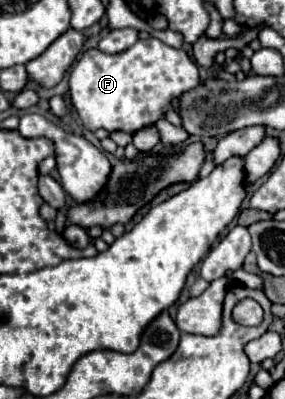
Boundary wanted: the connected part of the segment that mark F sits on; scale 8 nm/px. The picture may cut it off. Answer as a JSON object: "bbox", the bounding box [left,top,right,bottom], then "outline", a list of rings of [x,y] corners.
{"bbox":[69,37,199,133],"outline":[[[155,37],[137,41],[133,47],[117,55],[107,55],[107,53],[101,53],[99,49],[89,49],[75,63],[69,77],[71,103],[77,109],[83,127],[89,131],[97,131],[99,127],[103,127],[109,133],[119,129],[127,133],[135,133],[143,127],[153,125],[157,119],[165,117],[165,111],[171,107],[171,101],[175,97],[181,97],[185,91],[197,85],[199,85],[199,71],[195,61],[183,49],[173,49]]]}

